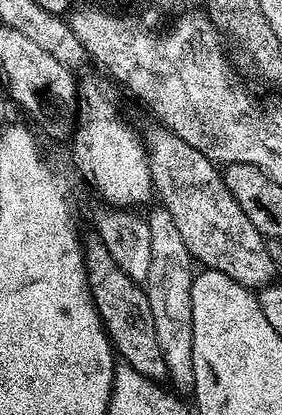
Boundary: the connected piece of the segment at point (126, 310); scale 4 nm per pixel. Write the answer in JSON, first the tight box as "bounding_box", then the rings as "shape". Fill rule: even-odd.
{"bounding_box":[83,233,167,380],"shape":[[[86,233],[83,238],[83,249],[85,275],[93,297],[93,309],[104,322],[108,323],[108,335],[116,357],[124,365],[135,368],[138,376],[161,380],[167,373],[162,349],[159,348],[158,333],[155,332],[155,319],[152,315],[151,304],[148,303],[148,296],[144,289],[133,279],[128,278],[115,264],[100,234]]]}

